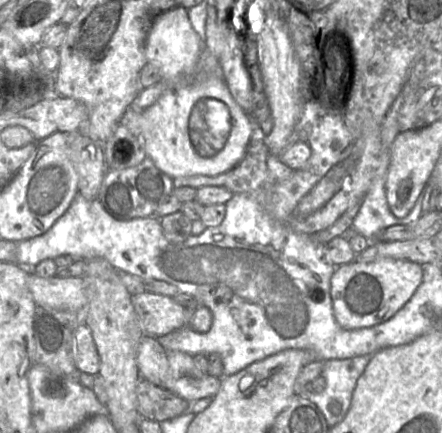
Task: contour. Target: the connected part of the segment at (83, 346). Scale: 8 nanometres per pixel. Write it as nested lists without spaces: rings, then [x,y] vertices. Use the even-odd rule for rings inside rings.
[[[82,322],[74,335],[74,364],[78,372],[96,376],[100,359],[90,328]]]

